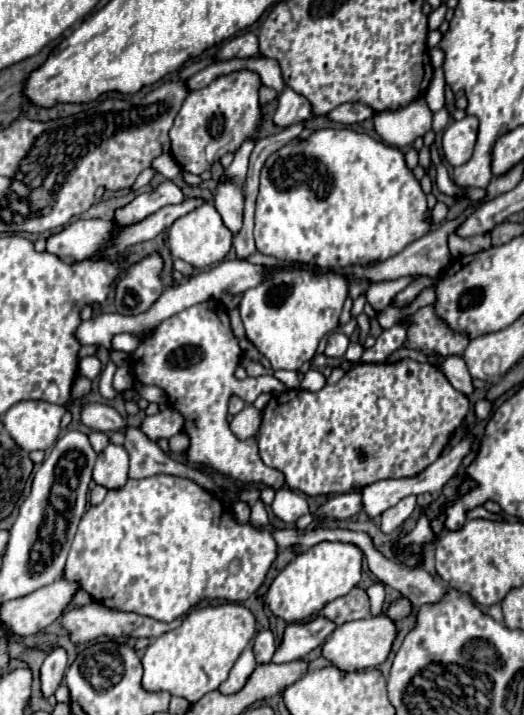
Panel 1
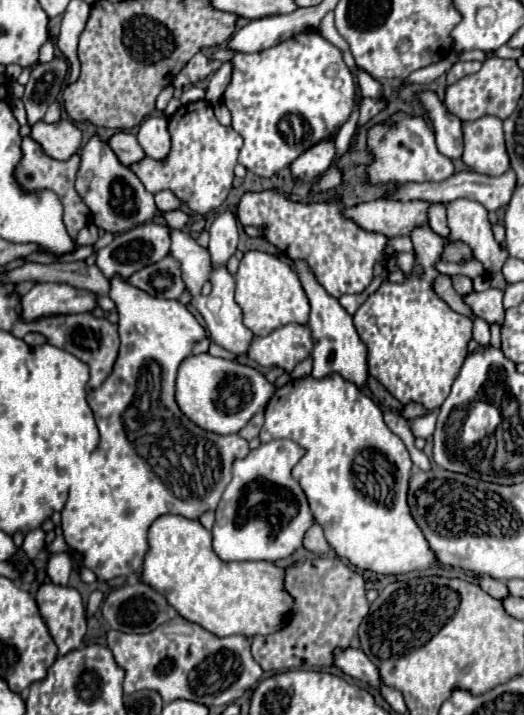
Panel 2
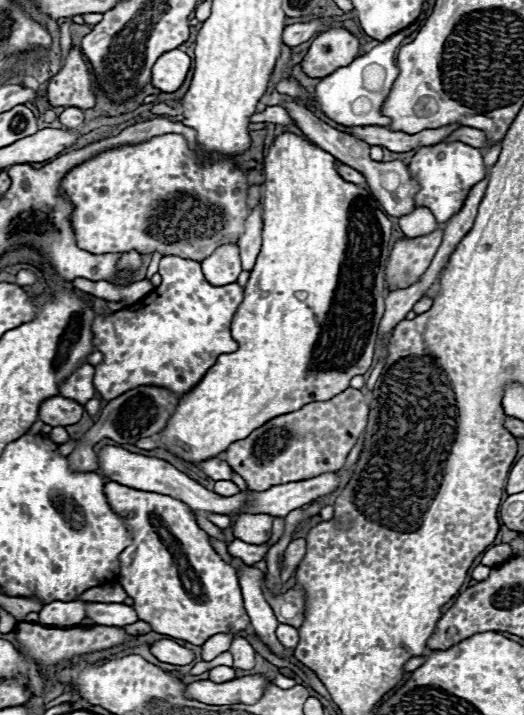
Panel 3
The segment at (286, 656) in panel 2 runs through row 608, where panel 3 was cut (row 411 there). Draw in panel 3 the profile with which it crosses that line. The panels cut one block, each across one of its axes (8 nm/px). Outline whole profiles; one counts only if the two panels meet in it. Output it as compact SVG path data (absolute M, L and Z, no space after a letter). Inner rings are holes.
M348 388L338 396L324 402L310 402L296 412L288 412L268 420L256 428L248 438L234 442L226 450L226 462L240 474L250 490L268 490L276 484L300 482L320 474L338 472L348 452L358 442L366 428L368 406L360 390Z

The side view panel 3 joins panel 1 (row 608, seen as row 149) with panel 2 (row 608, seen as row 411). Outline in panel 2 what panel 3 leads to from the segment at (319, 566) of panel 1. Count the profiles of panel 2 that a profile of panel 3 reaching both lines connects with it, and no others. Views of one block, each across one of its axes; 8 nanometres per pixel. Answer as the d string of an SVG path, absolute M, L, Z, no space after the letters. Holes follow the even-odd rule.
M160 516L148 530L150 550L144 558L142 580L168 598L180 616L200 624L216 636L274 634L294 618L292 596L284 590L284 568L274 562L222 562L212 550L212 534L198 522L184 516Z

